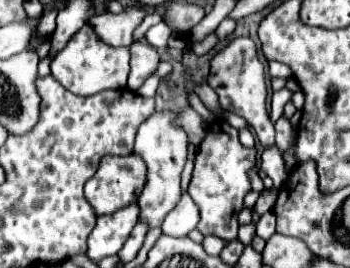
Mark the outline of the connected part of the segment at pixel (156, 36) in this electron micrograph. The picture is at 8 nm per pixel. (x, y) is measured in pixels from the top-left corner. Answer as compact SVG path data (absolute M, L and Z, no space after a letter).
M157 23L145 33L145 41L153 47L167 47L169 37L171 37L171 29L167 29L165 23Z

